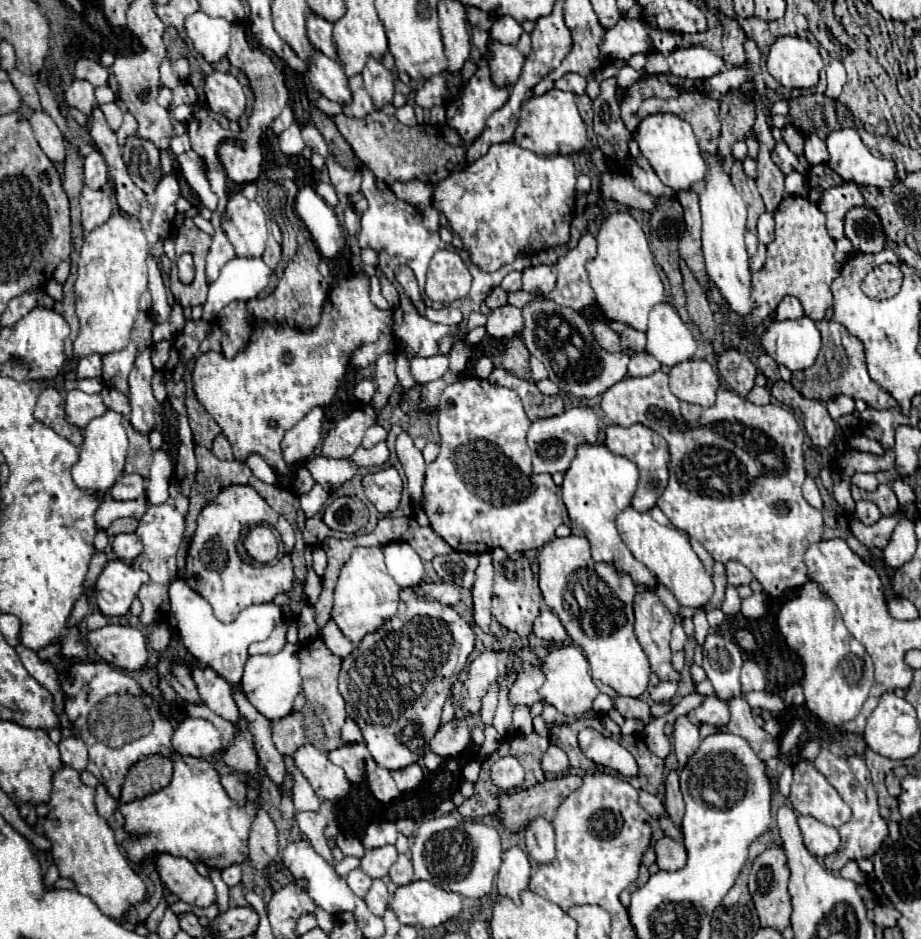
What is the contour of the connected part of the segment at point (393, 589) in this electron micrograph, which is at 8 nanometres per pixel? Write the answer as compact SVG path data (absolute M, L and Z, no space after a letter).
M357 546L351 558L341 568L339 582L335 586L335 604L331 618L337 622L341 632L351 642L361 642L365 634L377 630L385 620L389 620L397 612L397 602L399 602L399 586L387 572L381 548Z

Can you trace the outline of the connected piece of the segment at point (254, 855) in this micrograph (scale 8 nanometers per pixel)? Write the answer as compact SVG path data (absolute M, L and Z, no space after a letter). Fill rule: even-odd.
M259 810L249 834L249 860L253 868L265 870L277 858L277 830L265 810Z

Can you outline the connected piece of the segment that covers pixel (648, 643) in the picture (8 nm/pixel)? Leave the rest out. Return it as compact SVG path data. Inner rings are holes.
M639 590L633 602L635 610L635 636L645 650L651 670L661 680L679 682L679 672L671 664L671 630L675 624L669 608L649 590Z

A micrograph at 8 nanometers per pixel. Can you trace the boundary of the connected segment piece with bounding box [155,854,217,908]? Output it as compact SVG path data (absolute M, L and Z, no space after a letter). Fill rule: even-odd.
M161 854L155 862L163 884L179 900L199 908L207 908L217 902L213 882L207 876L201 876L187 858L173 858L171 854Z

